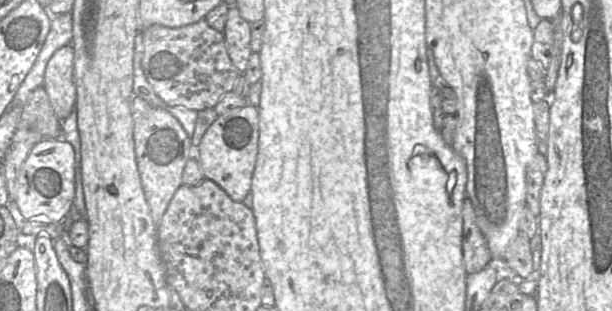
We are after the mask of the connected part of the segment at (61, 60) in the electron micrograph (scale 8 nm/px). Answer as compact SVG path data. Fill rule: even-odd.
M71 45L58 49L46 66L43 88L55 115L63 121L75 108L76 87L73 79L74 50Z

